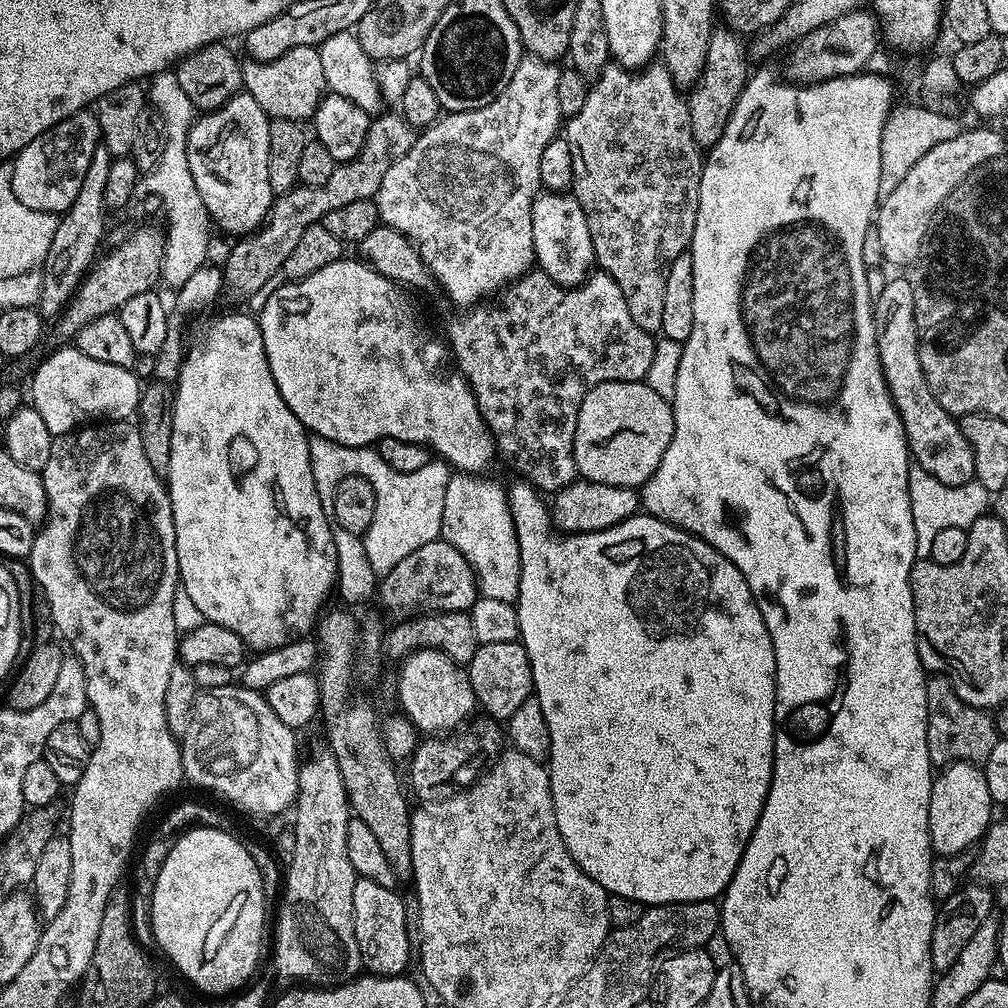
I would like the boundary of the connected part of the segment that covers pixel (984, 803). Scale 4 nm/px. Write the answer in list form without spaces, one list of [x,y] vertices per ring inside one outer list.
[[[971,762],[949,764],[932,781],[928,803],[928,833],[936,856],[953,856],[969,851],[983,841],[988,825],[993,823],[994,801],[986,786],[986,778],[979,767]]]

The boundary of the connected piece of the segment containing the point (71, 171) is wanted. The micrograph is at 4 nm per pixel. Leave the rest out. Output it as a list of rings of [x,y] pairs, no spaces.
[[[95,111],[79,113],[79,120],[80,129],[76,133],[72,133],[76,128],[75,119],[61,120],[16,153],[11,161],[12,189],[22,206],[30,206],[30,210],[39,212],[63,214],[72,205],[72,197],[82,190],[82,178],[86,178],[86,170],[90,170],[90,158],[98,147],[101,134]]]

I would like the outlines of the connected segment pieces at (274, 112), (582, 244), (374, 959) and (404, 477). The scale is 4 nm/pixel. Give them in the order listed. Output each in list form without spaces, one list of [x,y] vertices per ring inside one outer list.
[[[298,46],[294,50],[286,50],[286,54],[282,54],[282,58],[274,58],[274,62],[259,64],[257,60],[248,60],[243,65],[243,91],[252,96],[272,120],[311,121],[319,110],[327,87],[326,74],[322,74],[322,58],[315,47]]]
[[[540,194],[532,203],[532,220],[534,230],[534,250],[536,251],[536,264],[539,271],[563,289],[579,289],[576,280],[584,284],[580,279],[583,276],[588,280],[589,276],[584,273],[584,268],[590,272],[593,268],[588,264],[588,256],[596,258],[592,235],[587,229],[586,214],[582,206],[572,194]]]
[[[357,879],[352,895],[352,921],[360,951],[360,963],[369,973],[380,978],[392,978],[408,964],[414,944],[408,941],[408,916],[400,901],[399,891],[382,886],[373,880]]]
[[[430,462],[421,474],[397,474],[384,476],[380,484],[380,509],[370,522],[366,543],[370,566],[377,577],[382,578],[406,554],[414,554],[418,546],[441,539],[442,502],[446,502],[446,486],[450,468],[444,462]]]

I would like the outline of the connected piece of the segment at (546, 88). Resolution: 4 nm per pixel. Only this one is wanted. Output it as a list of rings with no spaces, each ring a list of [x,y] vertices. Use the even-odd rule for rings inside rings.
[[[535,58],[521,59],[508,85],[491,97],[489,102],[492,103],[486,104],[482,108],[473,107],[471,109],[470,114],[473,120],[470,120],[470,124],[473,124],[473,134],[470,134],[470,138],[466,138],[466,142],[472,147],[482,147],[485,151],[496,152],[506,158],[513,157],[516,160],[516,173],[539,173],[542,150],[546,150],[546,146],[551,140],[557,139],[556,127],[560,128],[562,124],[562,117],[558,110],[558,78],[560,74],[561,69],[555,63]]]

